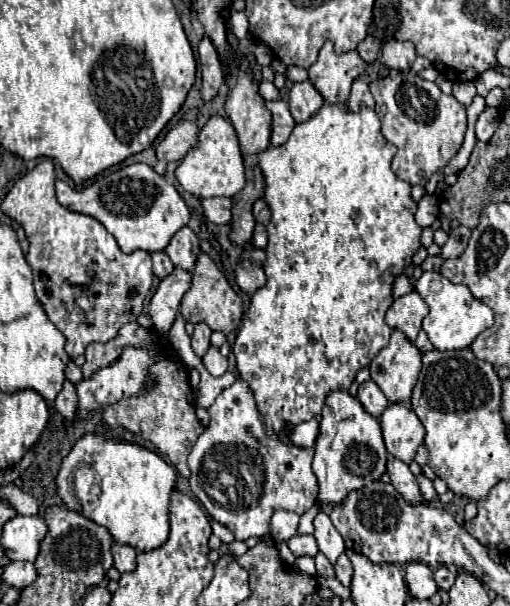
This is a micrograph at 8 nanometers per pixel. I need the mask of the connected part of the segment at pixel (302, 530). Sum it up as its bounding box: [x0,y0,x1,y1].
[297,506,319,534]

